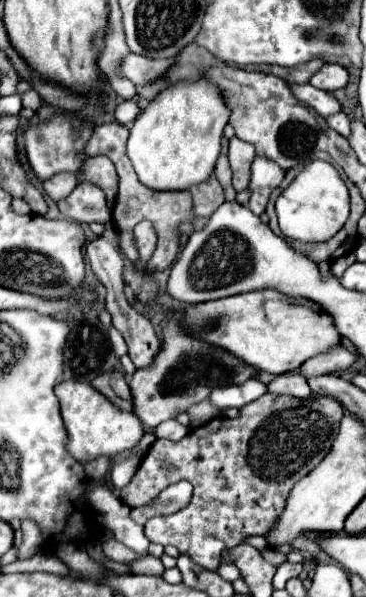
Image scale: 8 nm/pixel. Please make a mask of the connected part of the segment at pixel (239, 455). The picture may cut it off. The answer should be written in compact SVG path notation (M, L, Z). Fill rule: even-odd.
M267 393L243 405L239 409L239 417L235 419L215 417L211 419L211 423L191 429L181 441L157 439L145 453L131 483L119 491L119 497L129 507L147 505L169 483L187 479L193 485L191 503L173 515L167 517L159 515L149 519L145 523L145 535L151 543L159 543L163 547L173 545L179 549L179 553L191 557L197 565L209 571L217 571L221 553L225 549L241 545L247 535L265 535L269 531L269 527L273 525L273 521L277 519L277 515L285 505L289 489L311 469L315 469L317 463L323 461L323 457L329 453L341 417L343 417L341 403L327 395L297 399L291 395Z

